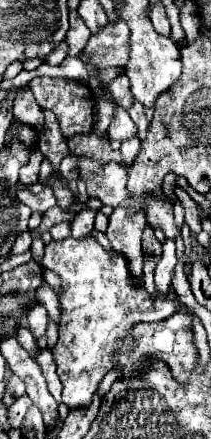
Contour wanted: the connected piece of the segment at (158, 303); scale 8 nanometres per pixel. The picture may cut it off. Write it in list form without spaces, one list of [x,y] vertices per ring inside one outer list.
[[[91,234],[83,238],[51,240],[45,244],[39,266],[55,270],[63,282],[63,296],[59,298],[59,342],[53,348],[57,374],[63,382],[63,402],[69,408],[89,406],[99,382],[117,362],[117,340],[123,340],[133,324],[157,322],[175,314],[177,296],[169,292],[169,296],[159,294],[157,300],[151,300],[145,288],[131,280],[125,256],[105,252]]]

